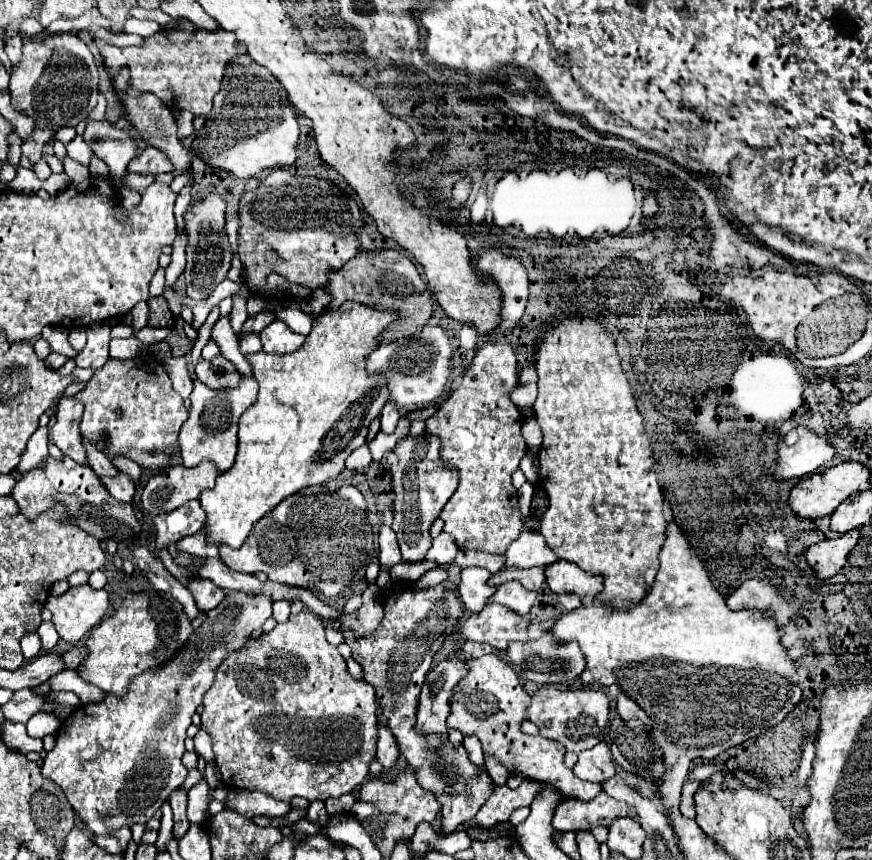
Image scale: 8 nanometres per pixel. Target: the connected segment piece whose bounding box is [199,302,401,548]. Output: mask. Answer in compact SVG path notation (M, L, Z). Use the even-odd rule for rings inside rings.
M343 302L337 310L329 308L313 320L313 330L299 350L289 354L267 354L263 351L245 354L251 364L253 378L259 382L259 398L239 418L239 452L233 468L217 478L213 490L201 492L199 502L207 512L205 536L209 542L225 542L231 548L241 546L253 524L273 510L277 502L305 486L323 484L343 472L347 456L365 444L369 424L389 402L385 374L369 374L365 360L379 346L381 332L397 318L401 318L401 314L379 312L357 302Z

